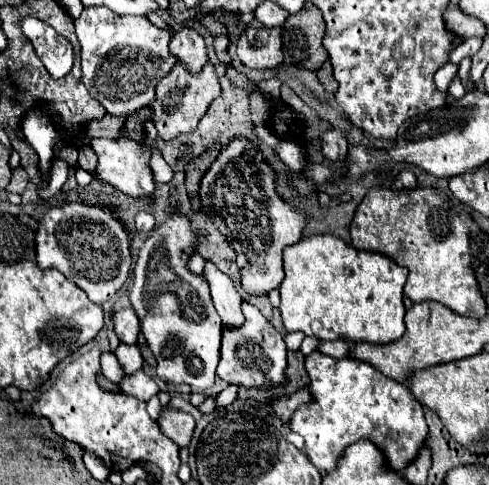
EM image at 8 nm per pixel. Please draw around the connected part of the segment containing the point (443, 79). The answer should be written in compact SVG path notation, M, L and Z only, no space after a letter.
M447 63L447 65L439 67L439 69L437 69L437 73L433 75L435 87L437 87L439 91L447 91L447 87L449 87L451 79L455 77L455 73L457 73L457 65L451 65L451 63Z

